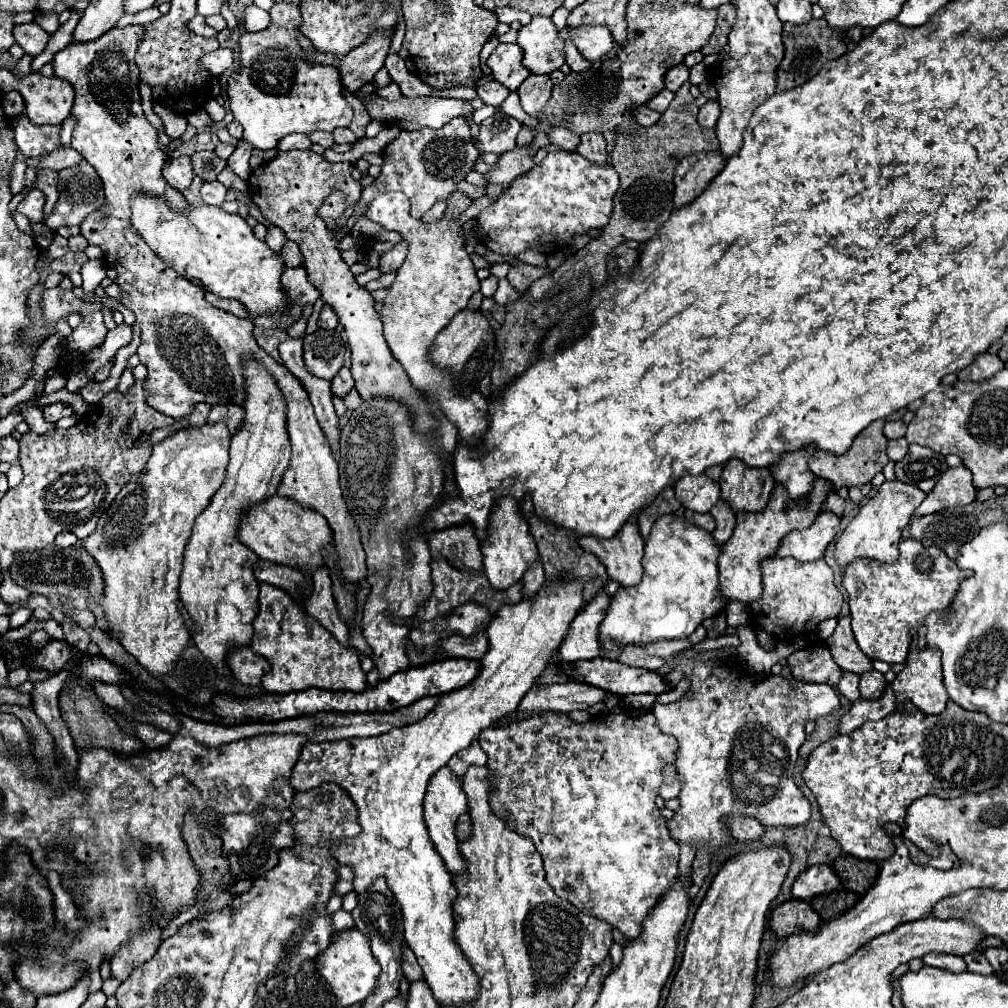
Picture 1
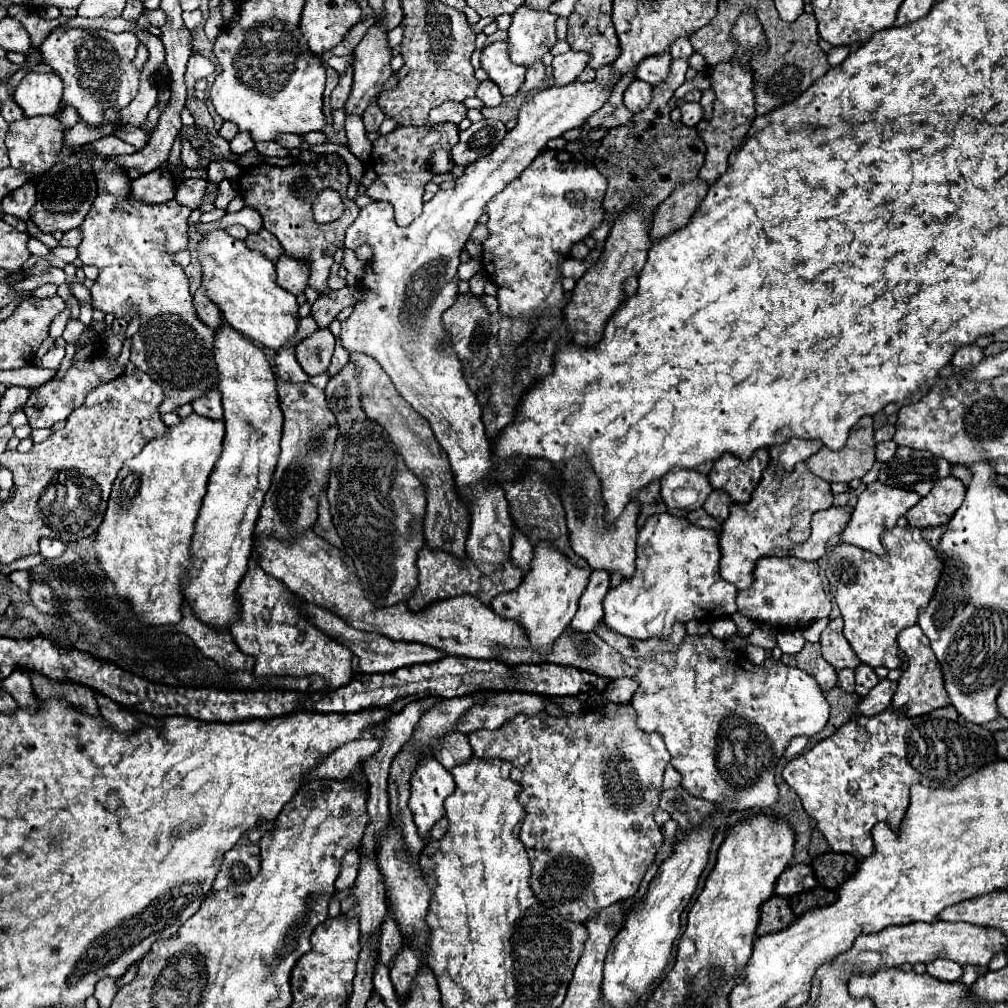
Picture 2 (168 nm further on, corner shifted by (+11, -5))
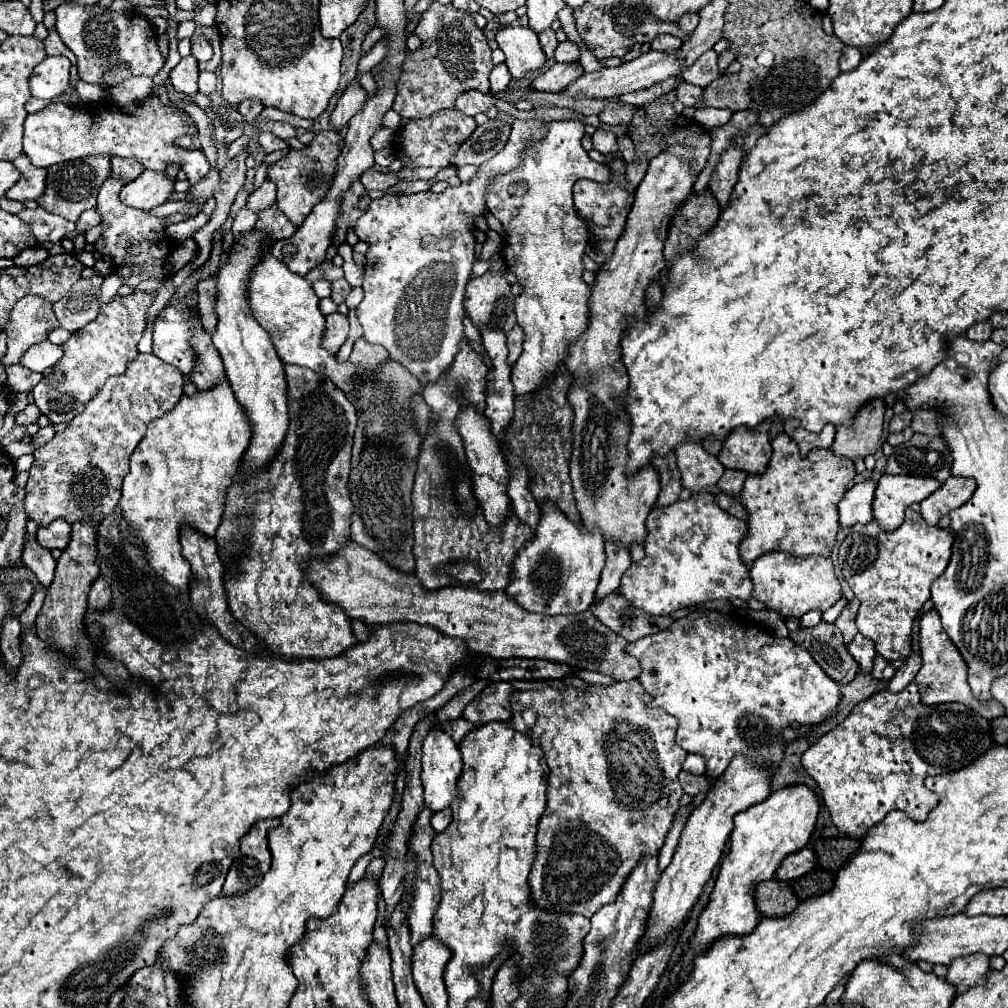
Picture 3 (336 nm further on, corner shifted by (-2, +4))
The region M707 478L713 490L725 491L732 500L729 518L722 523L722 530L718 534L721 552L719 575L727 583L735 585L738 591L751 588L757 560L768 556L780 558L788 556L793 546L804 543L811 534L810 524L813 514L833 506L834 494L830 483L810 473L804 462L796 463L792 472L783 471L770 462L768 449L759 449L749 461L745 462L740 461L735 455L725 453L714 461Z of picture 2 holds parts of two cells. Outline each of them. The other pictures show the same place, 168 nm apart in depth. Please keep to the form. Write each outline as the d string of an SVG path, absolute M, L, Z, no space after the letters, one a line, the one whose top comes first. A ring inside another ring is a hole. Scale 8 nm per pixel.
M759 449L745 462L735 455L725 453L714 461L707 478L713 490L725 491L731 497L732 503L745 505L751 500L751 495L769 464L768 449Z
M770 462L769 467L764 470L759 485L753 491L749 503L745 505L730 504L729 518L722 523L722 530L718 534L721 552L719 560L721 579L735 585L738 591L751 588L753 570L757 560L768 556L780 558L788 556L793 546L804 543L811 534L810 524L813 514L833 506L833 496L830 483L810 473L804 462L796 463L792 472L785 472Z

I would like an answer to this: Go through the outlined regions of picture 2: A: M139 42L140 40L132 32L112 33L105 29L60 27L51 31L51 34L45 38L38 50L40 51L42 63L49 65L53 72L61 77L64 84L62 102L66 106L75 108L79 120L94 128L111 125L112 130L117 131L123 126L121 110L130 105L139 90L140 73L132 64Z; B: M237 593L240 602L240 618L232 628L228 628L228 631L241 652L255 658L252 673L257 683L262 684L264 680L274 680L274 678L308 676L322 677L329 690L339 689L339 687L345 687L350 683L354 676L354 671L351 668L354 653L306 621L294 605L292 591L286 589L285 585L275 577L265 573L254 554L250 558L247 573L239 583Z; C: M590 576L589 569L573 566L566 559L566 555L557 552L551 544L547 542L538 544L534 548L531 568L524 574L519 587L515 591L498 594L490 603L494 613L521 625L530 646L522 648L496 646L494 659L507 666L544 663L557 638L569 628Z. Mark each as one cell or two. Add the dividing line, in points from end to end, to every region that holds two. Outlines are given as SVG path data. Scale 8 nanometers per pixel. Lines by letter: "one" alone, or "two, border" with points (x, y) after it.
A: one
B: one
C: one

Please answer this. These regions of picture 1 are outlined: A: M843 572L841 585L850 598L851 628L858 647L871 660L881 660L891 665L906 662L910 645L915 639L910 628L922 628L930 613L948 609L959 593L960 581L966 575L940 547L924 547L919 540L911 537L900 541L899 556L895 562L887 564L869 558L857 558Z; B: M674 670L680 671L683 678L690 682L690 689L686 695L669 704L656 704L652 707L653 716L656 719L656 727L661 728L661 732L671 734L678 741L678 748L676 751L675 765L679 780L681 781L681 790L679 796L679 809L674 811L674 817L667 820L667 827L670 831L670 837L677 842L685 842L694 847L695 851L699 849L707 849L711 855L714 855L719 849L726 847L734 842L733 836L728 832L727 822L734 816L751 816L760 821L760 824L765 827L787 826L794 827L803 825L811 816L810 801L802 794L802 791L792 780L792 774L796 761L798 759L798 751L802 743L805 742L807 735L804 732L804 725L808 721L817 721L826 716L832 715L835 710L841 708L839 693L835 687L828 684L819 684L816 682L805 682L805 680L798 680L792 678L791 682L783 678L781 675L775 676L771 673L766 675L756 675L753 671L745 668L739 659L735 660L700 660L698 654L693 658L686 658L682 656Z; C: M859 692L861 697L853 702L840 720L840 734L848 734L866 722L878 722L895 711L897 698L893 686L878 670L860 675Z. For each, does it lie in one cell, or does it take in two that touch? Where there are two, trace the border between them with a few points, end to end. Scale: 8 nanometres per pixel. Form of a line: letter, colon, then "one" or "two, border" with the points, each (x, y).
A: one
B: one
C: two, border (889, 683), (878, 697), (874, 699), (861, 697)

